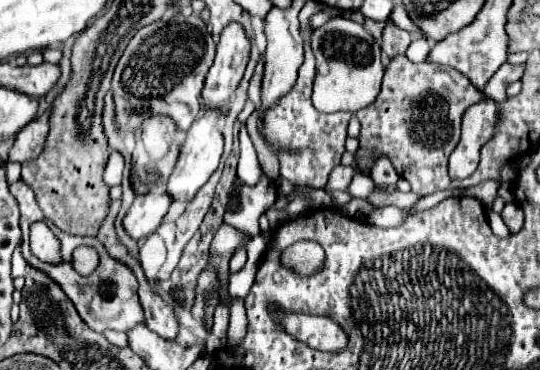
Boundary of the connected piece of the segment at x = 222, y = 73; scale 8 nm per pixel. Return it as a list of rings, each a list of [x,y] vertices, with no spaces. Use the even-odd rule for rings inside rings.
[[[237,22],[227,24],[217,44],[215,62],[205,78],[203,98],[205,102],[209,102],[209,106],[221,108],[227,104],[229,96],[241,82],[241,76],[249,62],[249,54],[251,40],[247,38],[243,26]]]

